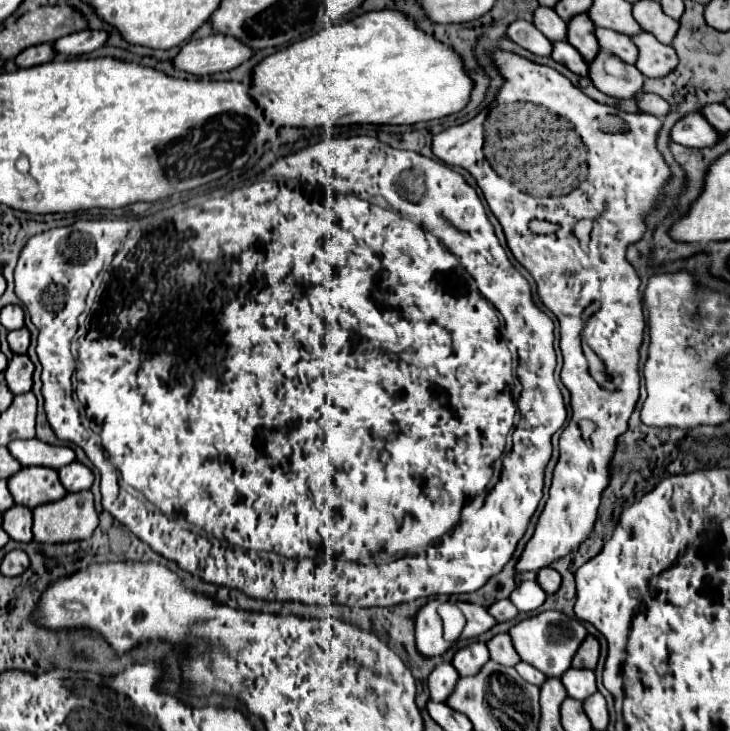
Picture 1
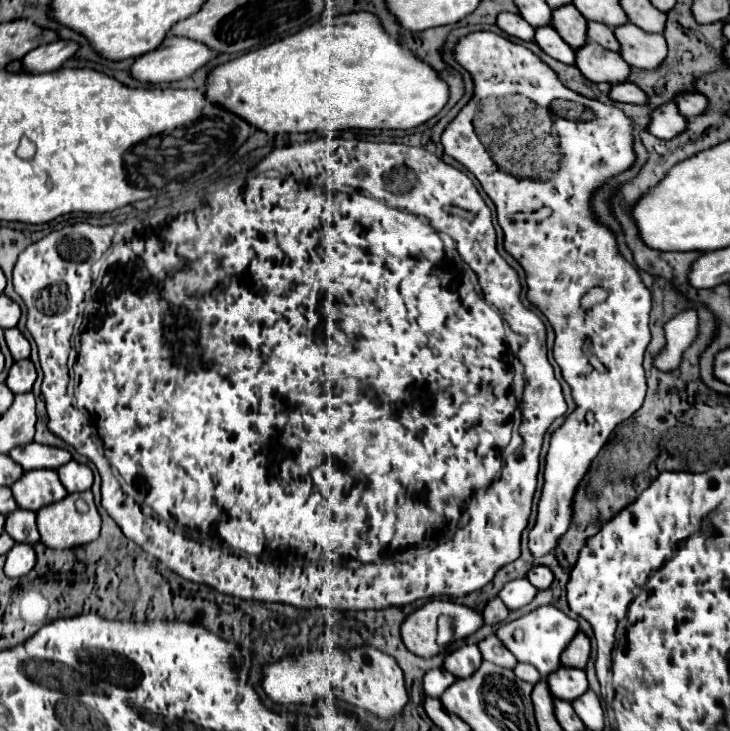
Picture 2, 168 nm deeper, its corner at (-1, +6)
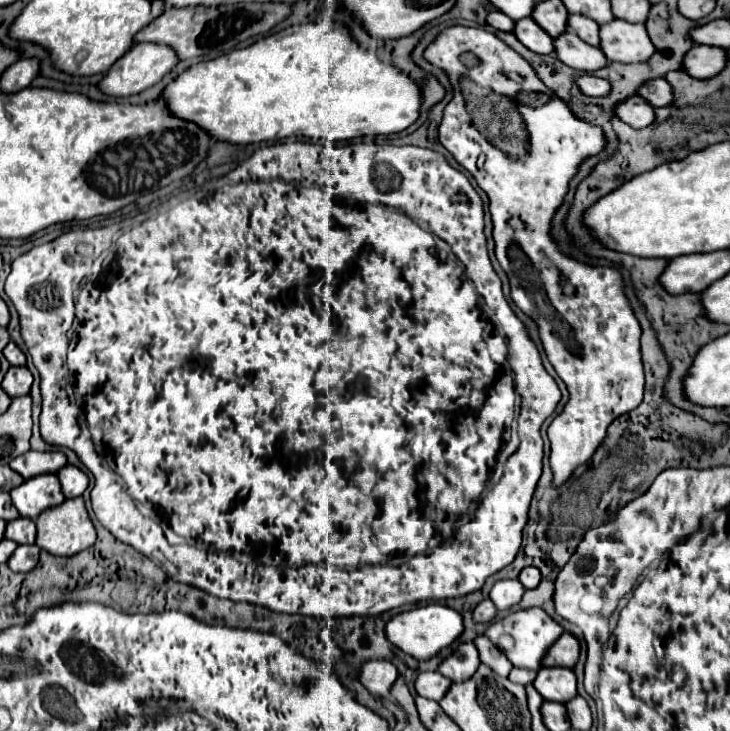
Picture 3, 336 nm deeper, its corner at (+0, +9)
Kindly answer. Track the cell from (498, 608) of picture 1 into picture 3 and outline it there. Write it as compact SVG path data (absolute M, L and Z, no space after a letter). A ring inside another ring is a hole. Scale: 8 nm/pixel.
M487 598L487 600L483 600L481 604L475 606L475 610L473 610L473 620L475 620L475 622L489 624L489 622L495 618L495 614L497 614L497 610L495 610L495 606L491 604L491 600Z

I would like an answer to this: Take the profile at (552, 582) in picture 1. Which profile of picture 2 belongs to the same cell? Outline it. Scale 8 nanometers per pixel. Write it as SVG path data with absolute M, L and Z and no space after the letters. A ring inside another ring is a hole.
M532 567L528 571L528 579L530 583L536 587L536 589L548 589L554 581L554 573L548 569L548 567Z

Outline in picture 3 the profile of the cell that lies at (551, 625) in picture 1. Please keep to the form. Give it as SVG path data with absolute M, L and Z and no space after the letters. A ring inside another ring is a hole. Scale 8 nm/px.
M527 608L527 610L513 612L513 614L505 616L503 620L493 622L485 632L485 636L497 648L501 648L505 652L505 656L509 658L509 662L515 668L527 668L527 670L539 670L539 660L549 650L549 646L555 642L555 638L559 638L559 634L563 634L563 628L539 608ZM507 636L511 638L511 642L503 642Z

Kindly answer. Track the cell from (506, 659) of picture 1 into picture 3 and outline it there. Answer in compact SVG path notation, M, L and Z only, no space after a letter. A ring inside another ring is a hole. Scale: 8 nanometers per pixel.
M479 636L475 638L475 646L479 650L479 658L485 666L489 666L495 674L499 676L509 676L511 672L511 662L507 660L507 656L487 638L487 636Z

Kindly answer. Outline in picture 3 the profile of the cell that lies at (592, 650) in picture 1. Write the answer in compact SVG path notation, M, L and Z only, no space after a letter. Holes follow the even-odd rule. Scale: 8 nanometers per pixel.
M563 632L559 640L547 650L547 654L541 660L541 666L563 666L563 668L573 668L579 658L579 640Z

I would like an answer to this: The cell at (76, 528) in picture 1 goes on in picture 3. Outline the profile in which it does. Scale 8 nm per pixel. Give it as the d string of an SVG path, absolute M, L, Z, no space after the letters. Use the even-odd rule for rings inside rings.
M81 496L73 498L73 500L65 500L57 508L45 510L43 514L39 514L35 524L37 524L37 542L35 544L53 556L75 556L95 544L95 528L89 520L89 514L87 514L87 508L85 508L85 502Z

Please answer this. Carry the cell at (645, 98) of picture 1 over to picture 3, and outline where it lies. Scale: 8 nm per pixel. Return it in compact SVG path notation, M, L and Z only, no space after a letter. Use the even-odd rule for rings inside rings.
M591 74L577 76L575 84L579 86L579 90L585 96L605 96L605 94L609 94L609 88L611 88L603 78L597 78L597 76L591 76Z

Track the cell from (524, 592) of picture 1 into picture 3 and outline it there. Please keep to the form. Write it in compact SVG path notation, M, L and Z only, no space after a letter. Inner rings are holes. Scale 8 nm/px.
M499 580L489 592L491 602L497 610L509 610L511 606L517 606L525 588L519 580Z

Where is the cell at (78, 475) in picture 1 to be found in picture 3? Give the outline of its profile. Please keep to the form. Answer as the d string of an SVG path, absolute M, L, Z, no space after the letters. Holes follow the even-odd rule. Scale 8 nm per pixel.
M71 464L63 466L57 472L57 478L61 482L61 490L63 490L65 498L77 498L77 496L81 496L87 490L87 484L89 484L87 474L81 472L77 466L71 466Z

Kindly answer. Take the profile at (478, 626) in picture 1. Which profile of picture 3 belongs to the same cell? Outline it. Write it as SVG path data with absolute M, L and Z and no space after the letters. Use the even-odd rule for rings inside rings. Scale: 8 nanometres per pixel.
M429 604L423 608L415 608L409 612L401 612L393 616L385 626L385 636L391 644L395 644L405 654L413 656L415 660L429 660L439 650L447 648L459 634L463 632L463 618L459 612L441 606L441 604Z

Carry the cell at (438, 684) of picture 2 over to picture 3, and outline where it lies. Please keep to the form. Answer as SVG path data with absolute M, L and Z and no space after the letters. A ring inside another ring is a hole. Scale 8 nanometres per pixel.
M423 672L415 680L417 694L423 698L429 698L429 700L435 700L435 702L439 702L445 696L449 686L451 686L451 682L445 676L441 676L439 672Z

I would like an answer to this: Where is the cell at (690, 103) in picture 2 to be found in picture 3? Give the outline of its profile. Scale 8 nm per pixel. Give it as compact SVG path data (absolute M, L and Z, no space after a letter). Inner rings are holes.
M653 78L637 88L637 96L647 100L651 106L667 106L671 102L671 88L663 78Z

